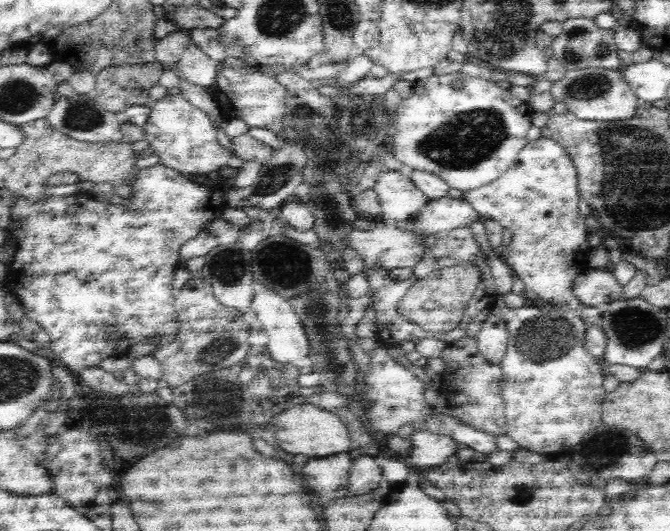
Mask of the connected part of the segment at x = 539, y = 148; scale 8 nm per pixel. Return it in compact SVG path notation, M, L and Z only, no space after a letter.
M540 137L528 140L522 150L515 156L514 162L506 172L494 182L480 188L463 193L463 199L468 201L474 211L482 218L494 220L502 229L510 229L514 233L512 243L502 250L500 256L524 283L525 289L534 292L536 298L545 305L581 311L584 307L573 293L573 284L578 276L588 272L589 233L585 220L579 214L579 188L577 170L572 157L552 137Z

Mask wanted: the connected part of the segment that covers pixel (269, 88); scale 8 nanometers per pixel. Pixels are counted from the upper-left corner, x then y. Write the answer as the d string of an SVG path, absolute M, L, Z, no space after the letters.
M251 68L248 72L225 69L216 78L216 103L224 118L238 118L246 123L248 128L261 128L280 135L282 118L286 114L286 91L276 80L272 71L265 72L263 68Z

